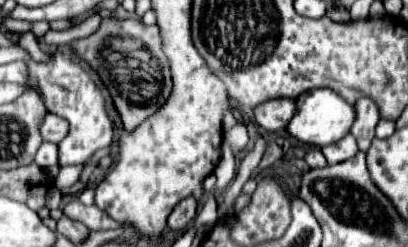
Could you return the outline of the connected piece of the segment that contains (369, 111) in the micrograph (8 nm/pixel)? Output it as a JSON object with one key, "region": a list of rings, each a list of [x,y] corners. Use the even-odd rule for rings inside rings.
{"region":[[[360,98],[360,102],[356,102],[356,118],[354,124],[350,128],[350,134],[356,138],[358,148],[362,152],[366,152],[372,144],[374,138],[374,128],[380,120],[380,114],[376,110],[376,104],[370,98]]]}

